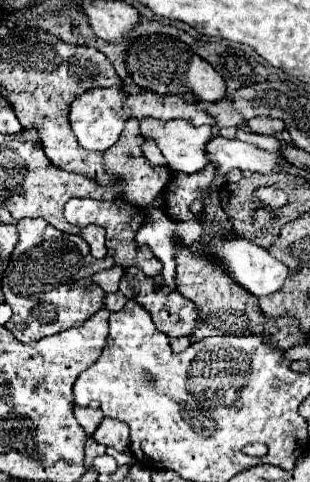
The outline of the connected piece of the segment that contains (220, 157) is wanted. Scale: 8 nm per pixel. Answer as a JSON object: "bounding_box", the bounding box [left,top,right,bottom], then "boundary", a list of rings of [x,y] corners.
{"bounding_box":[208,135,276,173],"boundary":[[[220,135],[208,141],[208,159],[216,163],[222,173],[228,173],[234,167],[254,173],[276,171],[276,155],[238,139],[226,139]]]}

